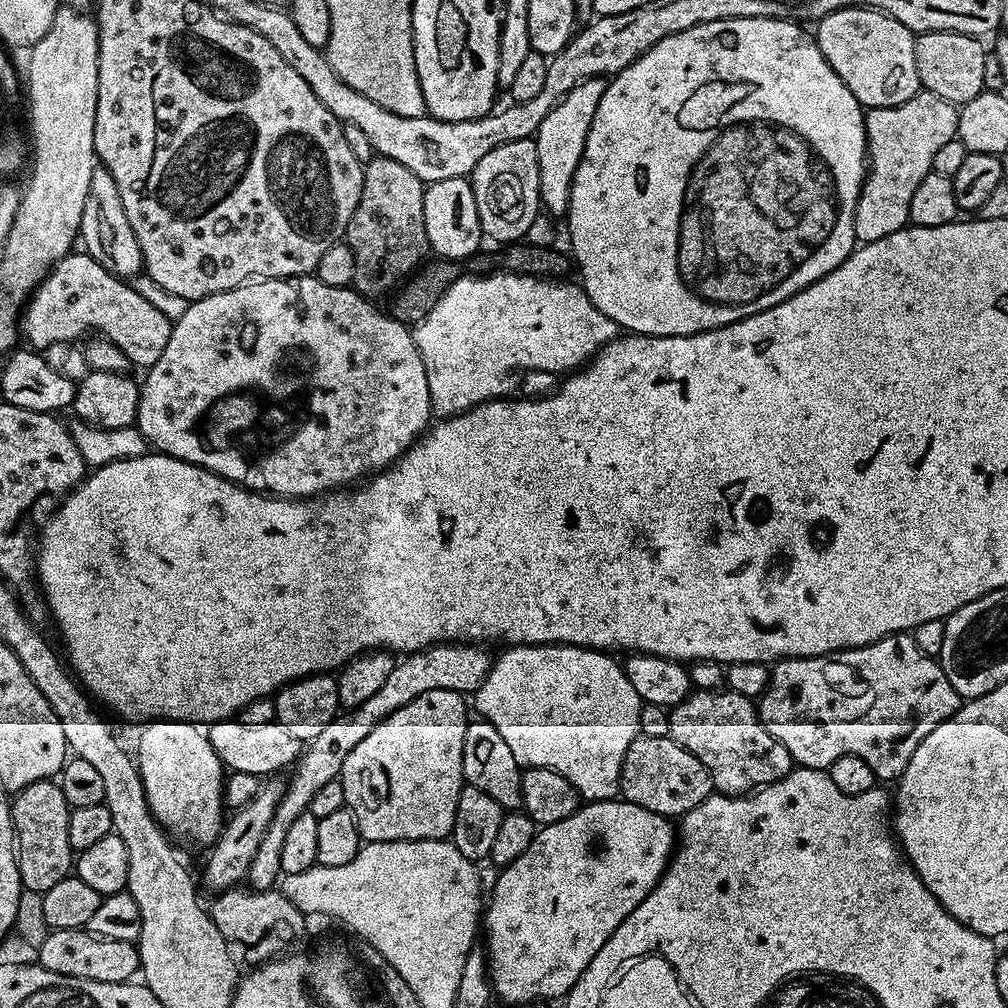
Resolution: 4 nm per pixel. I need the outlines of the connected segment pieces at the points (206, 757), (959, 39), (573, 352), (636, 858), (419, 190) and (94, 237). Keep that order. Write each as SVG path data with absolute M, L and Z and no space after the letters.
M153 720L141 728L134 759L153 818L169 837L211 846L226 823L226 769L210 746L207 731L184 720Z
M922 32L916 36L916 65L918 78L923 91L938 94L938 98L949 100L951 104L962 105L970 102L979 92L985 91L984 86L984 58L986 49L981 41L974 36L958 34L957 32Z
M465 274L453 280L434 310L415 325L416 345L426 366L426 386L430 386L437 417L457 416L487 400L511 397L517 391L518 377L532 368L571 373L618 335L618 325L600 313L579 283L496 275Z
M623 798L581 803L579 810L570 814L570 818L562 818L562 822L543 825L530 842L528 849L517 860L499 869L500 877L492 888L492 901L489 904L487 901L482 912L482 936L483 939L484 936L488 939L486 951L490 961L490 979L495 995L499 999L501 996L508 1004L524 1004L527 1000L552 1000L555 996L557 998L567 996L569 990L578 982L582 970L590 966L594 954L598 954L598 950L602 950L602 946L608 944L608 939L616 935L618 926L622 926L622 922L640 905L642 898L646 898L653 886L660 881L677 844L678 832L669 817L654 814L642 806L634 806L629 800Z
M373 155L372 161L364 165L362 198L358 198L358 206L350 218L346 233L346 243L354 254L352 284L355 291L359 292L361 296L377 298L376 296L382 295L383 292L390 291L389 293L391 293L397 285L407 280L421 267L422 261L425 259L423 256L429 255L426 222L422 214L425 187L424 181L419 180L410 170L406 170L406 166L394 162L394 158Z
M98 164L91 172L90 189L87 190L86 205L83 207L80 223L80 240L87 255L95 258L99 264L114 276L131 278L139 275L143 269L141 250L134 234L126 210L122 207L122 198L117 182L103 165Z

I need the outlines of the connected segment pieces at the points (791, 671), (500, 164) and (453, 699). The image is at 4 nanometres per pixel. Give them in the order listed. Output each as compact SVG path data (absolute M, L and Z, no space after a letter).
M910 634L887 636L861 648L831 652L829 656L794 656L775 661L768 688L759 697L760 720L801 768L827 769L838 758L857 756L874 770L877 781L895 781L906 770L918 742L952 717L962 698L933 657L922 654Z
M535 139L506 142L494 150L490 150L490 154L486 154L486 158L482 158L482 162L478 162L478 166L474 166L470 183L474 190L474 202L478 206L481 233L487 239L489 236L490 239L497 240L497 245L500 246L523 241L527 237L524 235L531 230L536 215L541 215L542 212L540 179L538 178L538 150Z
M426 690L426 694L418 694L418 698L414 698L406 706L394 710L394 714L390 714L390 718L378 722L378 726L374 726L374 730L370 730L370 735L362 738L362 742L358 742L358 746L354 746L354 750L350 750L338 779L342 782L344 803L348 811L356 819L360 835L365 841L443 840L451 837L454 814L458 810L458 794L466 786L464 783L464 771L462 770L462 746L470 723L470 715L468 716L468 708L464 705L464 700L465 697L454 690Z

